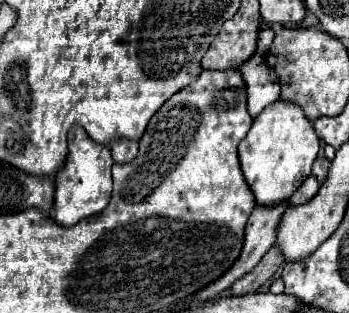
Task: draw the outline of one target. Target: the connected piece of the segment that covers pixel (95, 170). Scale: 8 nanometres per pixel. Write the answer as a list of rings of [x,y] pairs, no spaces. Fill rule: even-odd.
[[[73,125],[67,135],[69,141],[69,155],[63,169],[55,175],[55,203],[53,203],[53,217],[59,225],[73,227],[85,217],[91,217],[103,207],[107,207],[111,197],[111,151],[109,145],[95,143],[83,127]]]

